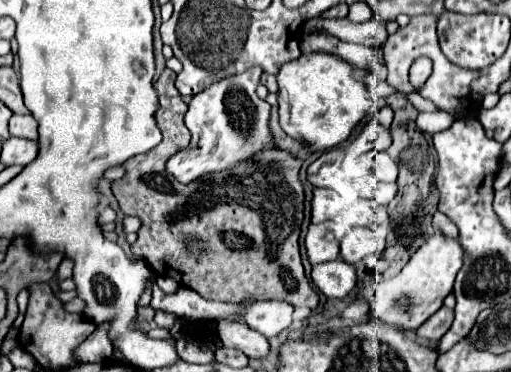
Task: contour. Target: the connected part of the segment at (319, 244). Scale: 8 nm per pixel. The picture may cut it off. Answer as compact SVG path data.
M309 224L305 236L305 250L311 264L339 258L339 242L335 238L327 240L327 228L323 224Z

